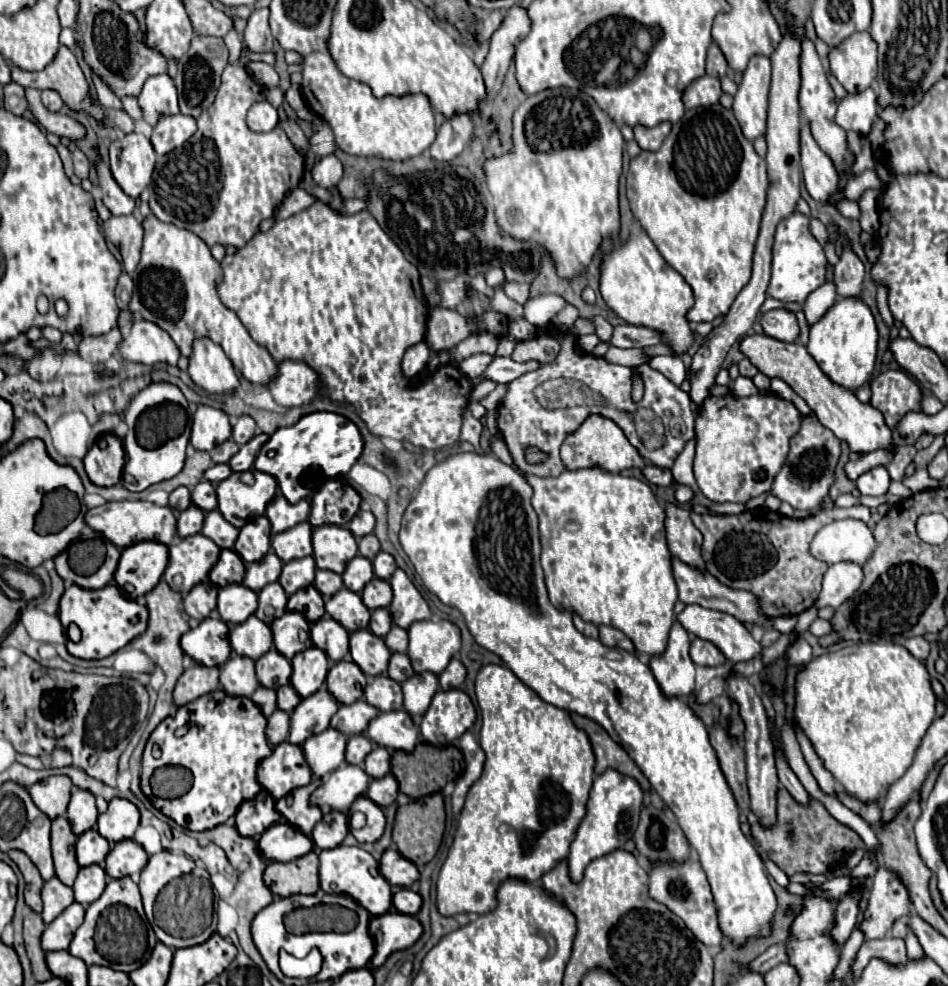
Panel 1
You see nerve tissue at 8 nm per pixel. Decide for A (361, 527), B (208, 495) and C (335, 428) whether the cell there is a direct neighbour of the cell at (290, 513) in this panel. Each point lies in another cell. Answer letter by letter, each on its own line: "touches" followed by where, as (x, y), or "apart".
A: apart
B: apart
C: touches (291, 502)

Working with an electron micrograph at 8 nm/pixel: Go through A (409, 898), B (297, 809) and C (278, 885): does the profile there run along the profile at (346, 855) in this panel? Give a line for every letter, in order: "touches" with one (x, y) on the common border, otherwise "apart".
A: touches (392, 899)
B: apart
C: touches (317, 869)

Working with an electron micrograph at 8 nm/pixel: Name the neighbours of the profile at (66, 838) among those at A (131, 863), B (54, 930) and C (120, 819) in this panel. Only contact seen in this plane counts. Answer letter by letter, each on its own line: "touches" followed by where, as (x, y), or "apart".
A: apart
B: apart
C: apart

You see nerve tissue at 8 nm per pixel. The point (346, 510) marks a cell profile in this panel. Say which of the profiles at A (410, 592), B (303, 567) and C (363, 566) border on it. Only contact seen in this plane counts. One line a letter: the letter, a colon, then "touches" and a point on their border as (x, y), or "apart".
A: apart
B: apart
C: apart

